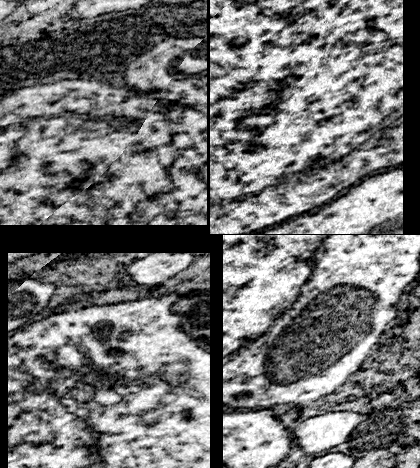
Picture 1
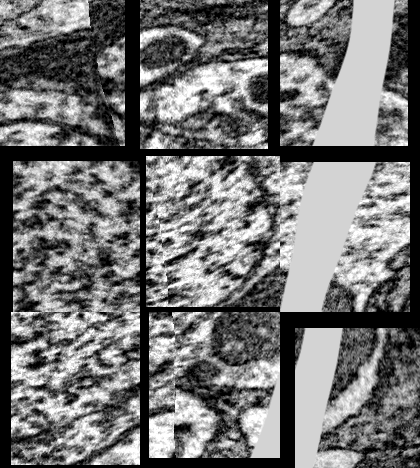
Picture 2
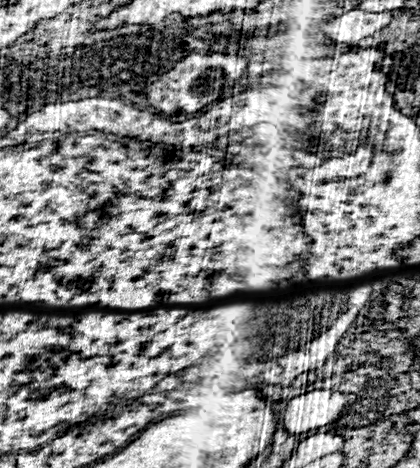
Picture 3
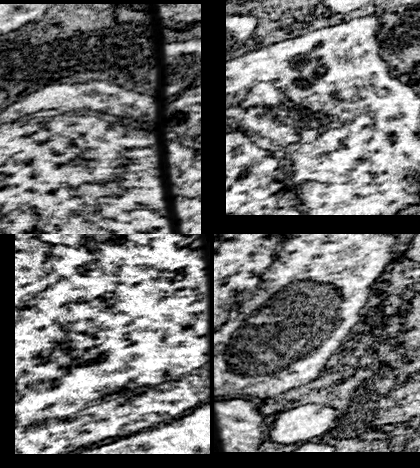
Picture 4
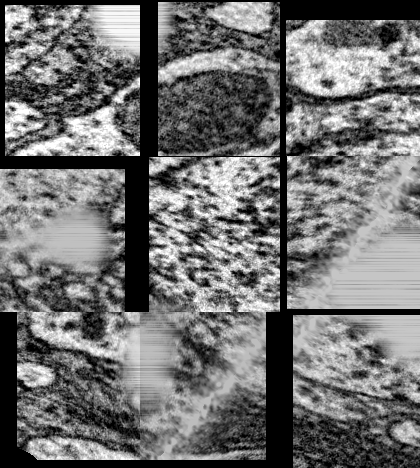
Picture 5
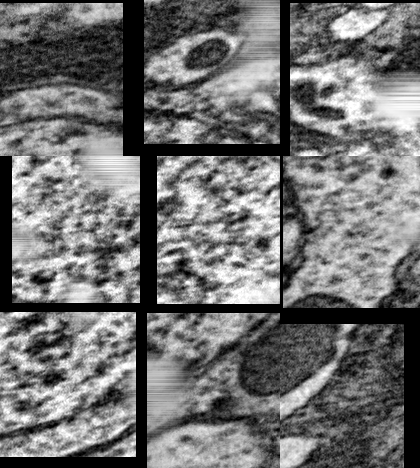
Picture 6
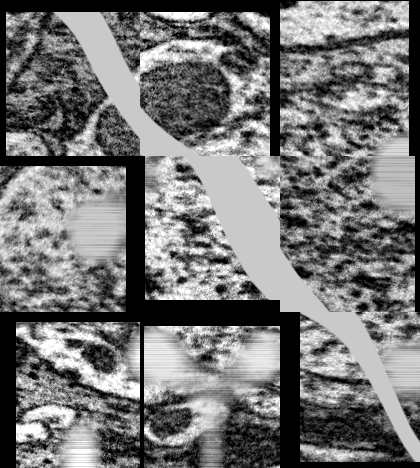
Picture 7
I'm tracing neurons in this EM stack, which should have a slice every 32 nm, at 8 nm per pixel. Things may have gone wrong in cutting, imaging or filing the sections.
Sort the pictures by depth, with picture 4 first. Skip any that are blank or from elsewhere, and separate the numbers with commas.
4, 3, 1, 6, 5, 2, 7

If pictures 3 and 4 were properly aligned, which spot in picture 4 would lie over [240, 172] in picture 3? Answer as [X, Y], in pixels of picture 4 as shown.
[231, 138]

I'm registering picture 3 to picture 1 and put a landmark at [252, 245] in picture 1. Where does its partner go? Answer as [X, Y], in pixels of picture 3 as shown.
[235, 278]

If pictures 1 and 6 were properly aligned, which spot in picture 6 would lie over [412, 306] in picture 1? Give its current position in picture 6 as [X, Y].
[374, 334]

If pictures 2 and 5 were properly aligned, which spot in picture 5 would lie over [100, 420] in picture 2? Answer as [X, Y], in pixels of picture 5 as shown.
[384, 120]

